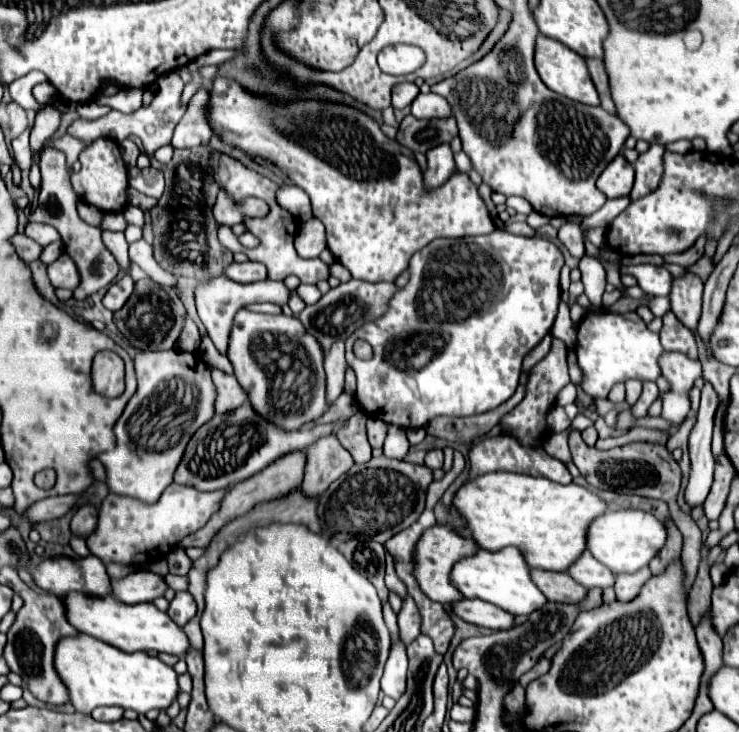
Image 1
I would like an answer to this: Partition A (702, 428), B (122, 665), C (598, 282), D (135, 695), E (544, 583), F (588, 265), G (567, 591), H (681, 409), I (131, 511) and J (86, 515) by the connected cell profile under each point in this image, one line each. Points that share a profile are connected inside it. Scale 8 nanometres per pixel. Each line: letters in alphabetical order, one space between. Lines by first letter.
A
B D
C F
E G
H
I
J

